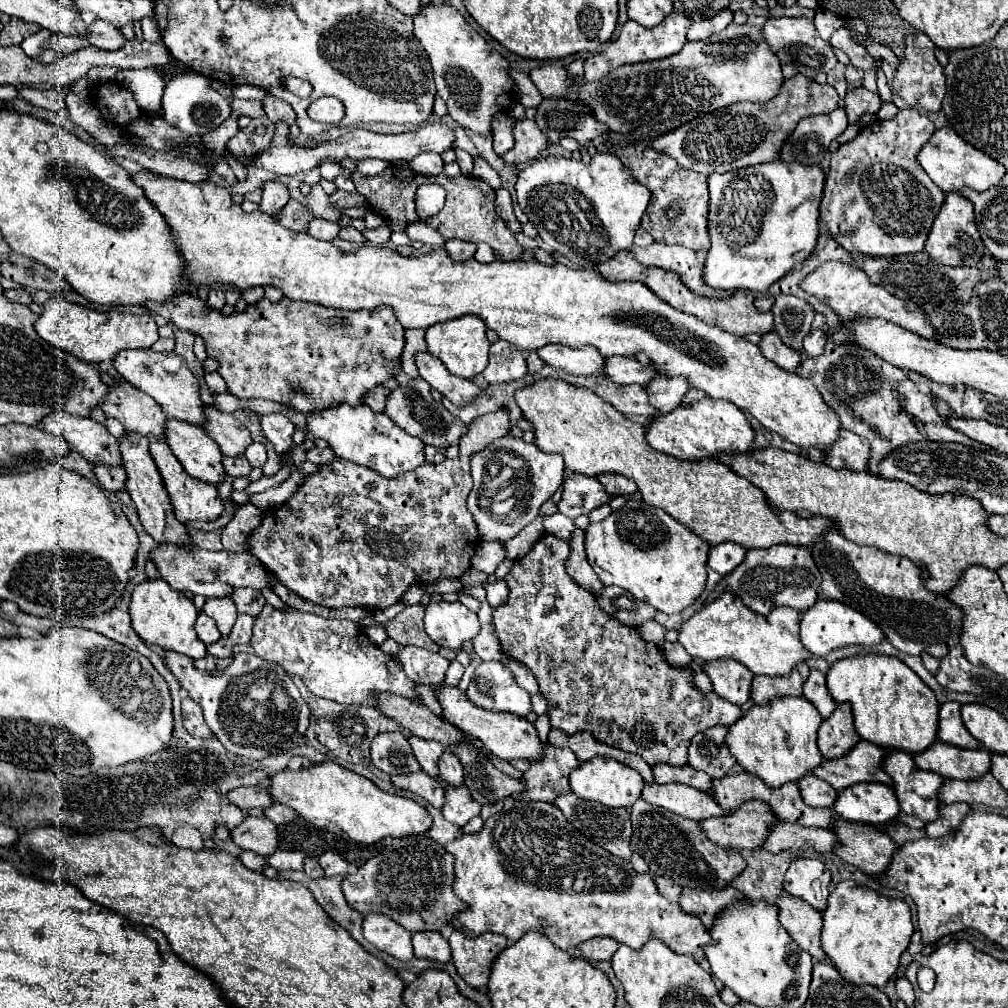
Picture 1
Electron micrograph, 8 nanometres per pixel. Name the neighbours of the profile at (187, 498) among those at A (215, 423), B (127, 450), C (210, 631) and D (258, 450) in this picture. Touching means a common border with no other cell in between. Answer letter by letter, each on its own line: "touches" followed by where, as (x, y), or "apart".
A: apart
B: touches (162, 483)
C: apart
D: apart

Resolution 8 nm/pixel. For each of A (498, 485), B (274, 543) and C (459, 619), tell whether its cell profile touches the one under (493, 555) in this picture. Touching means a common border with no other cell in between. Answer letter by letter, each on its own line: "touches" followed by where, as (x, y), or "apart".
A: touches (491, 540)
B: touches (473, 554)
C: apart

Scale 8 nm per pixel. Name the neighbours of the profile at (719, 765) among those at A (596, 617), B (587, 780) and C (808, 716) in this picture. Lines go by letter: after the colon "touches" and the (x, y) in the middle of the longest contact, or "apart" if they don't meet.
A: touches (699, 732)
B: apart
C: touches (728, 746)

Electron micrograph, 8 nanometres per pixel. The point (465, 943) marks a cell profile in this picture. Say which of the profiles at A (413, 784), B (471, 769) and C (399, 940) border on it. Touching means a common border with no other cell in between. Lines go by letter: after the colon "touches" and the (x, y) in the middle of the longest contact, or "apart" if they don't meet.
A: apart
B: apart
C: apart

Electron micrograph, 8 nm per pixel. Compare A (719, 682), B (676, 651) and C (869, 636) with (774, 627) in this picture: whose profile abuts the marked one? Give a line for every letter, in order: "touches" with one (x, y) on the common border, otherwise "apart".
A: touches (734, 660)
B: touches (684, 649)
C: touches (800, 639)

